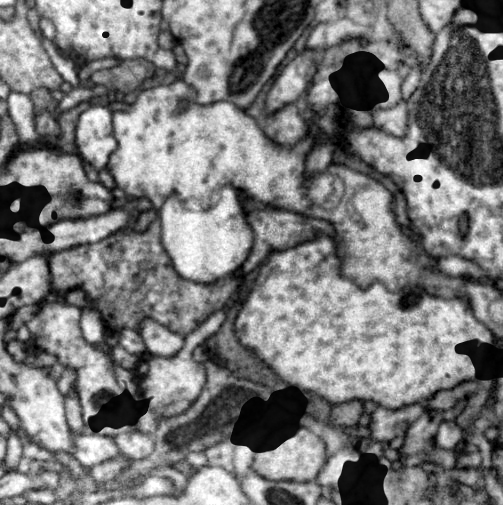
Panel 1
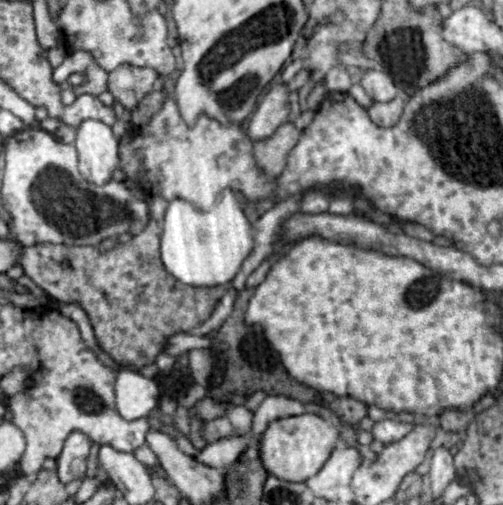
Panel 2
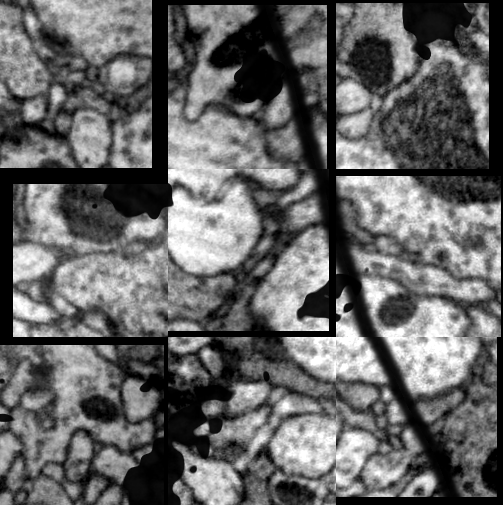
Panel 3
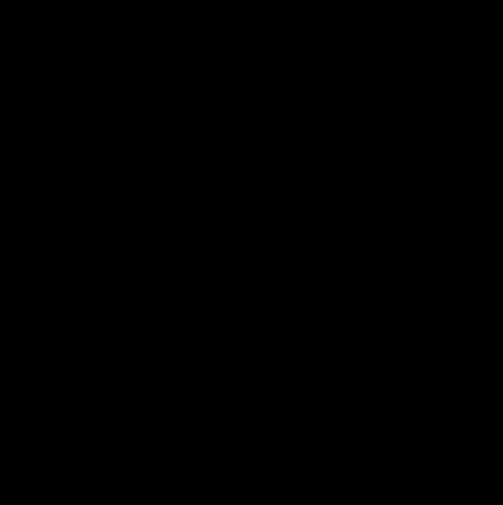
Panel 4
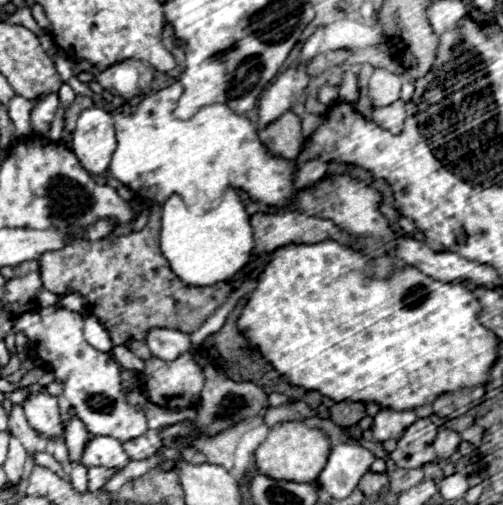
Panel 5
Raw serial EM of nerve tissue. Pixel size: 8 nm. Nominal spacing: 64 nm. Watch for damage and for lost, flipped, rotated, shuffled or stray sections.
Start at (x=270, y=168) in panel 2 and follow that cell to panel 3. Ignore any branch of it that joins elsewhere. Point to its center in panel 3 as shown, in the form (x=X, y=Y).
(x=287, y=143)

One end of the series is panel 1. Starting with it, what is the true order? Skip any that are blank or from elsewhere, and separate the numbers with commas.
1, 5, 3, 2

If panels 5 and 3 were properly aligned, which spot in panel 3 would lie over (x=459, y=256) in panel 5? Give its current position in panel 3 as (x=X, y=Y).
(x=439, y=270)

